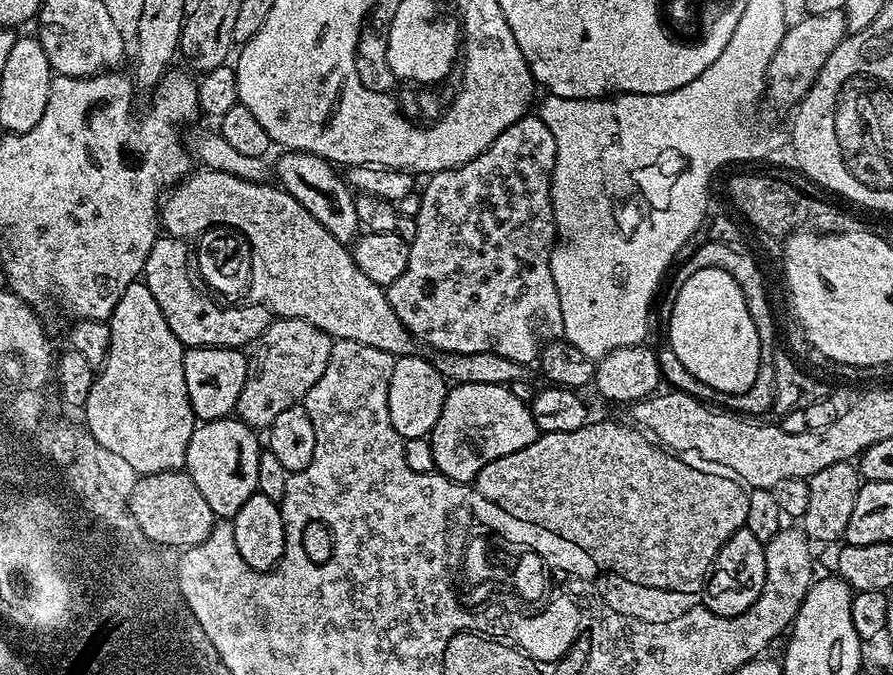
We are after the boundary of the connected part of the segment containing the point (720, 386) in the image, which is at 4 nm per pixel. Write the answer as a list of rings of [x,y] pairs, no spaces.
[[[703,268],[691,275],[678,290],[666,327],[666,342],[698,382],[706,382],[717,394],[725,392],[728,396],[740,396],[755,386],[762,345],[742,288],[726,270]]]

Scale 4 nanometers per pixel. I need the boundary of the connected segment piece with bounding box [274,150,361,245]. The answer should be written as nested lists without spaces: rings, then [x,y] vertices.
[[[286,150],[280,155],[282,156],[274,164],[279,185],[308,213],[314,215],[314,218],[321,222],[338,242],[351,245],[357,239],[361,227],[355,195],[347,181],[341,175],[338,176],[339,171],[329,161],[312,152]]]

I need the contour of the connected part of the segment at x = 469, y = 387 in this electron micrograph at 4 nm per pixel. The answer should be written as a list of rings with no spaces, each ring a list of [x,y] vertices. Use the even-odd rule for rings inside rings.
[[[458,384],[449,387],[442,414],[438,414],[438,422],[434,422],[430,437],[436,471],[450,478],[455,484],[471,485],[482,466],[494,462],[499,456],[509,456],[514,454],[514,450],[530,446],[530,442],[534,442],[537,435],[531,407],[524,404],[522,398],[514,398],[511,387],[502,384]]]

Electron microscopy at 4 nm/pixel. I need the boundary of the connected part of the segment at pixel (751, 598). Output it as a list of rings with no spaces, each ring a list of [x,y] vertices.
[[[745,526],[737,530],[718,550],[712,563],[708,579],[702,589],[703,607],[714,616],[737,616],[742,614],[762,594],[762,586],[766,582],[766,558],[764,544],[750,534]]]

